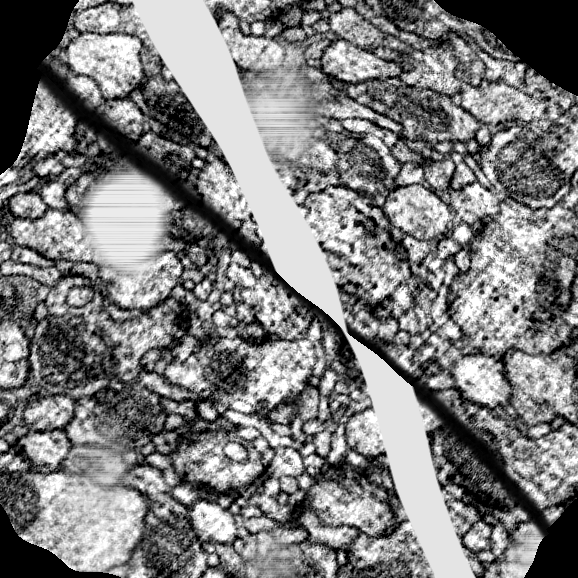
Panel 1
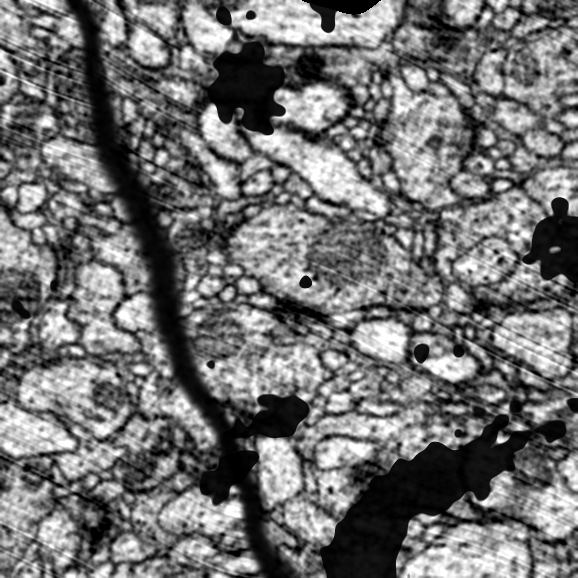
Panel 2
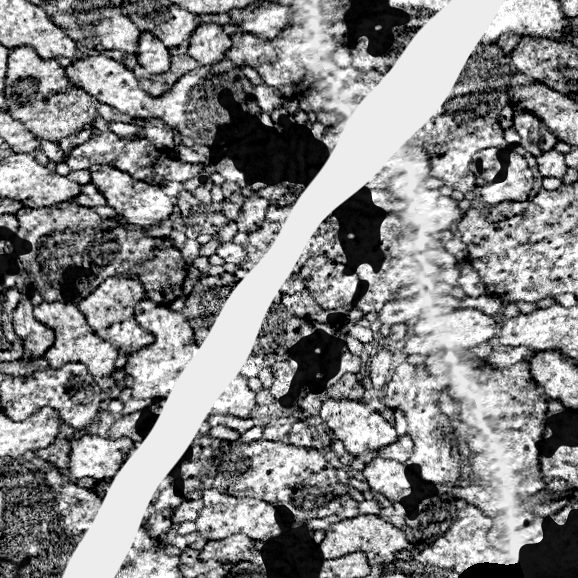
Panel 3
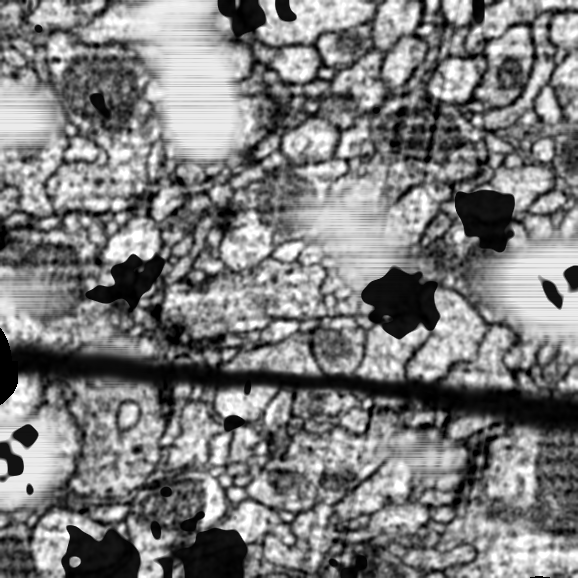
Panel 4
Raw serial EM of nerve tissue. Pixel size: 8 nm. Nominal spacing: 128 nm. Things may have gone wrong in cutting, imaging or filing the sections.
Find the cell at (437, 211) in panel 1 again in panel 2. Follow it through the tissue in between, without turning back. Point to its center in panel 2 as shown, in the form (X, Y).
(278, 473)

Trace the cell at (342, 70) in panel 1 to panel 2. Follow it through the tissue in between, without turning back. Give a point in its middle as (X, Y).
(192, 510)

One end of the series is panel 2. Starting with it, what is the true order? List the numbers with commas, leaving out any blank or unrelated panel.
2, 3, 4, 1

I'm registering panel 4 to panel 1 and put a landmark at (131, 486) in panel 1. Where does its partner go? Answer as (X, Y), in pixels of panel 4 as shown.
(294, 50)

